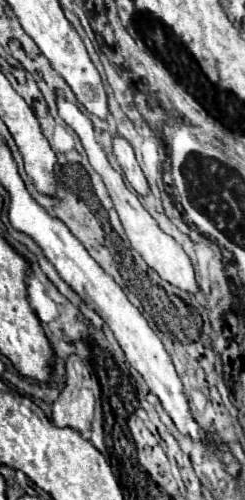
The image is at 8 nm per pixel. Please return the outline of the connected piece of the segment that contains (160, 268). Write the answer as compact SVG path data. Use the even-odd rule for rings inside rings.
M57 99L57 105L59 105L59 115L63 117L63 121L79 135L87 155L89 155L89 163L93 165L93 169L103 177L107 189L109 189L109 195L113 199L113 205L115 205L115 211L119 213L119 219L123 223L123 229L133 245L133 249L145 259L145 263L157 271L157 275L165 281L169 281L171 285L187 291L187 293L197 293L199 291L199 285L197 285L197 279L195 279L195 269L193 269L193 263L189 261L189 257L185 255L185 251L173 241L173 237L169 237L167 233L163 233L159 229L159 225L155 223L155 219L147 213L147 209L141 205L141 201L137 199L137 193L135 191L129 191L123 183L123 177L109 165L105 153L101 151L101 147L97 145L95 141L95 133L93 133L93 125L89 121L87 115L83 115L77 105L65 101L65 99Z

